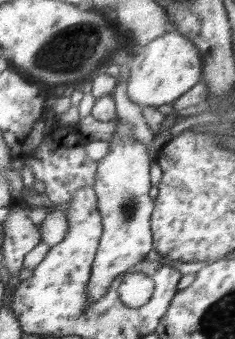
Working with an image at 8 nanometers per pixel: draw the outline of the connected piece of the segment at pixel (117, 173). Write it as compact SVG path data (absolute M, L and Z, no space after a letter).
M134 137L111 141L110 151L99 161L97 181L93 185L103 232L88 283L89 305L105 297L115 279L144 261L152 251L152 205L156 205L156 201L148 197L150 187L150 161L146 147Z

